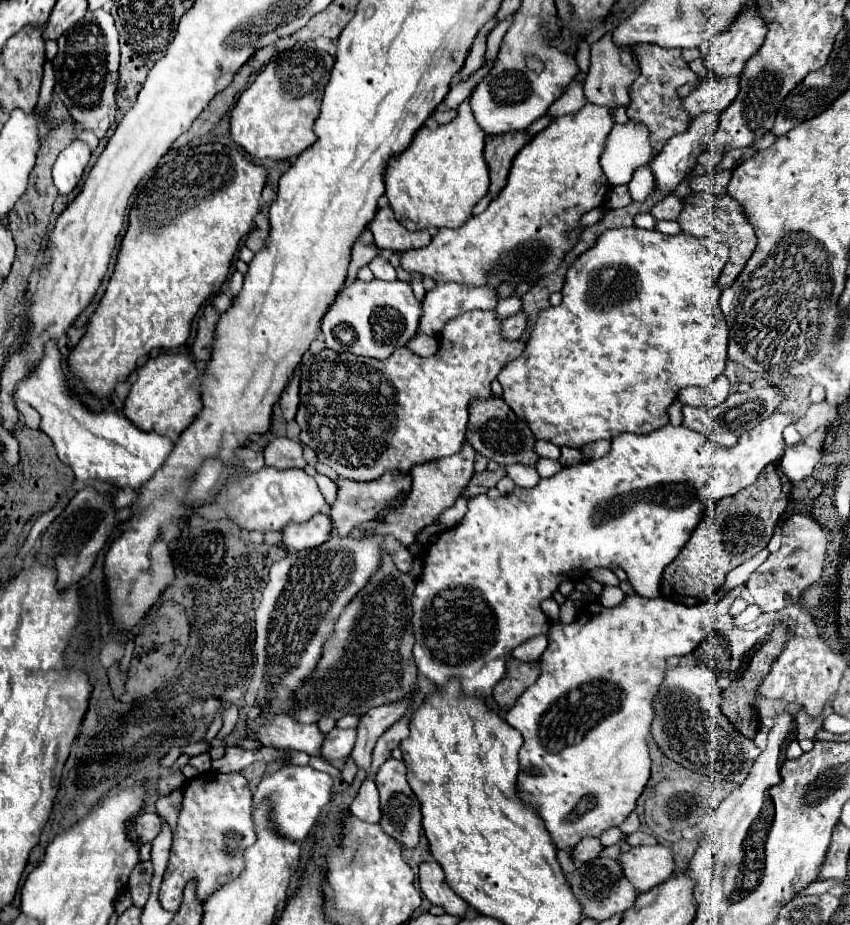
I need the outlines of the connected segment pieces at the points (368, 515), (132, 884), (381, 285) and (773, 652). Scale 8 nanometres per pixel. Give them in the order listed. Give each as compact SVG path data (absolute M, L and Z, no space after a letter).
M384 472L384 476L380 476L378 480L370 480L370 482L356 482L356 480L348 480L348 478L338 478L336 486L338 486L338 496L336 496L336 502L332 504L328 516L332 522L334 534L344 538L360 524L376 520L376 516L382 510L390 508L390 502L394 502L400 494L408 494L412 488L412 476L410 476L410 472Z
M140 862L132 874L130 874L130 880L128 880L128 890L132 894L132 902L134 906L142 908L148 900L148 894L150 894L150 880L152 880L152 862Z
M356 280L352 286L344 286L322 320L322 334L326 348L336 352L352 352L356 356L386 360L394 348L406 346L418 332L422 304L414 298L408 282L384 282Z
M770 636L766 644L762 644L752 656L748 670L744 670L744 674L722 692L720 706L724 716L728 716L728 720L732 720L736 730L748 738L756 736L760 724L754 708L756 690L762 684L762 680L768 676L772 662L780 656L784 642L786 640L776 640L774 636Z

